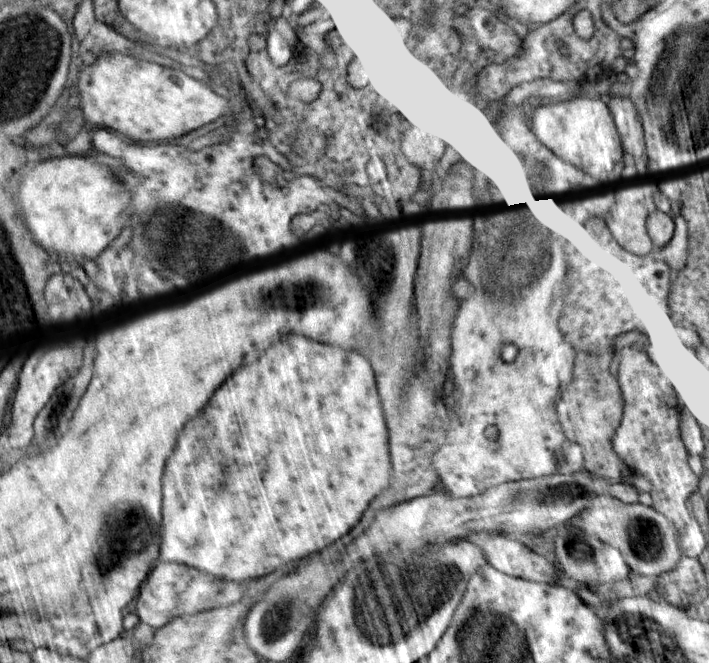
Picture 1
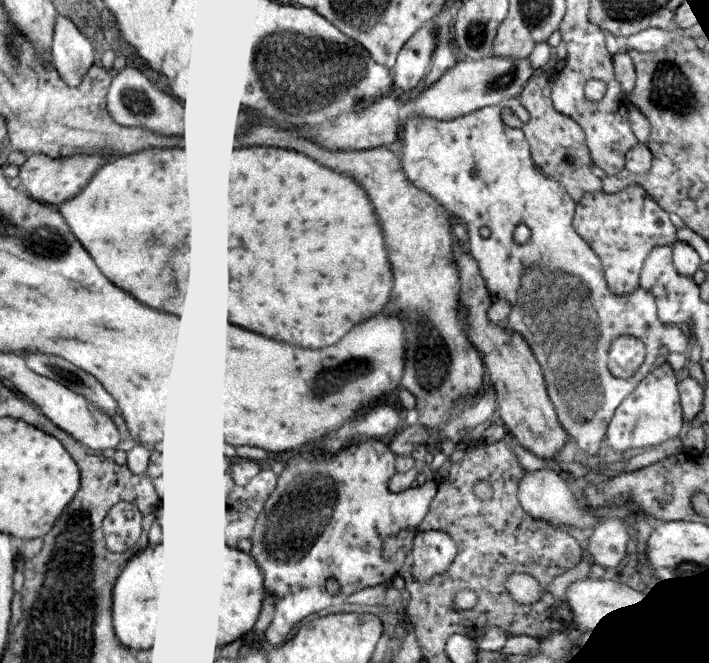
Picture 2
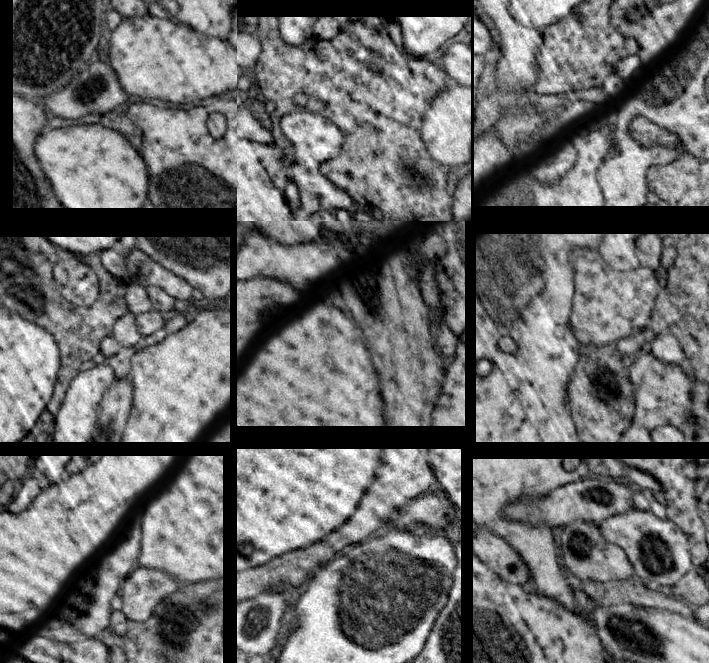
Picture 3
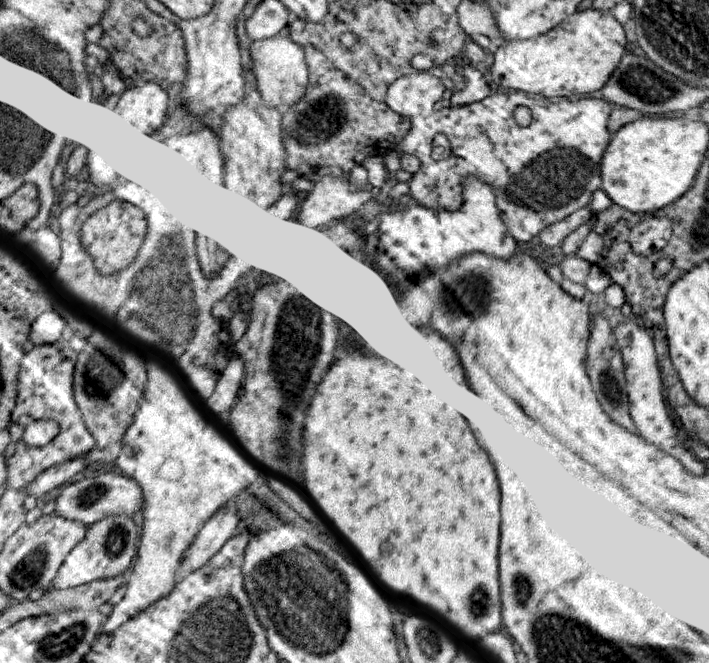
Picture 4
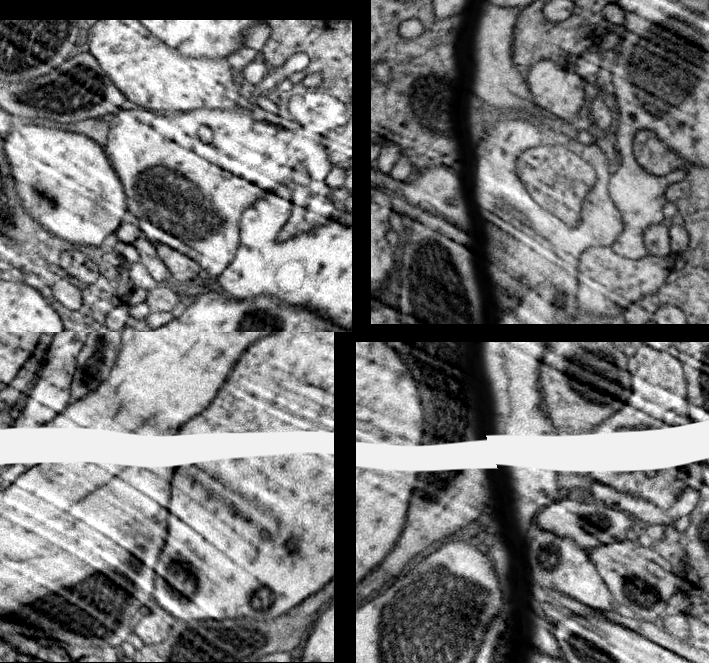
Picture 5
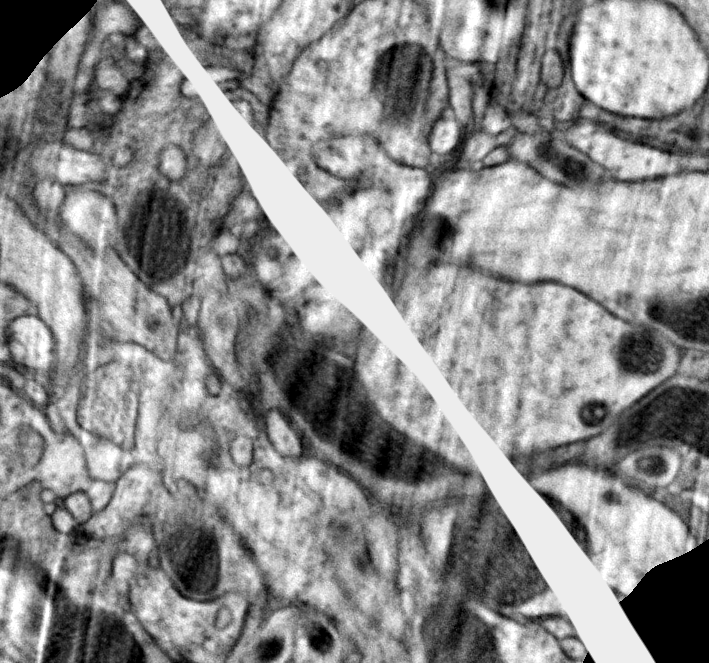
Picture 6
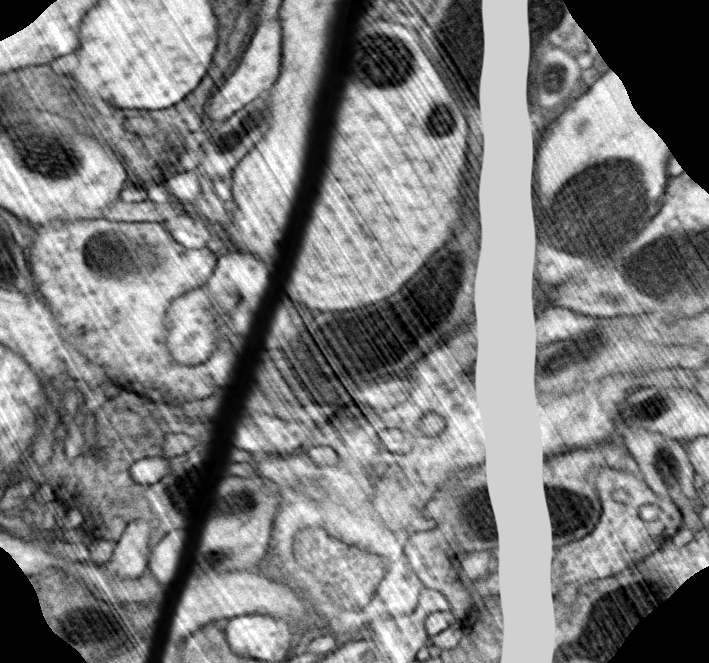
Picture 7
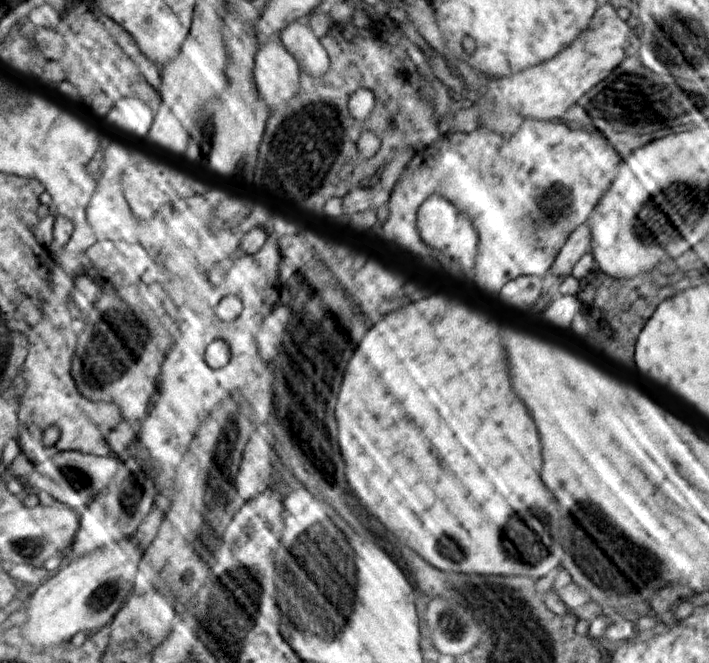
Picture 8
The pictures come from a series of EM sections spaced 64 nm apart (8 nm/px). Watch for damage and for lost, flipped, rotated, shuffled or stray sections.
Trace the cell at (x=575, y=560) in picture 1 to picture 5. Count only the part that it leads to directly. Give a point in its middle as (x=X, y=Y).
(x=557, y=564)

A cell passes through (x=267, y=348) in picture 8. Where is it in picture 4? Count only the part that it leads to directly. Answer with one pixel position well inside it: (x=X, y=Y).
(x=228, y=387)

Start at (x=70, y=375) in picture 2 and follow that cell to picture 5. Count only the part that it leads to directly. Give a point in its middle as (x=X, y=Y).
(x=97, y=356)

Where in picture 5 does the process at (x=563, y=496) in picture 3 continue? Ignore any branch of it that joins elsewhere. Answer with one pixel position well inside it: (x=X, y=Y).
(x=591, y=526)

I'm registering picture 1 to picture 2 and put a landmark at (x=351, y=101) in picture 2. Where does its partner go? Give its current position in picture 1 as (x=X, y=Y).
(x=424, y=548)

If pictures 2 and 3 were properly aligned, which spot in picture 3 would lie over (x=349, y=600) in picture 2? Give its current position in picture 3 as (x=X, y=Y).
(x=227, y=104)

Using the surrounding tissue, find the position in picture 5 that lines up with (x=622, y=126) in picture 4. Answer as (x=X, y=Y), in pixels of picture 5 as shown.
(x=100, y=140)

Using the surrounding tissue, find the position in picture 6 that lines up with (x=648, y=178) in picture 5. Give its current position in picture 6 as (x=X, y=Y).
(x=45, y=459)

